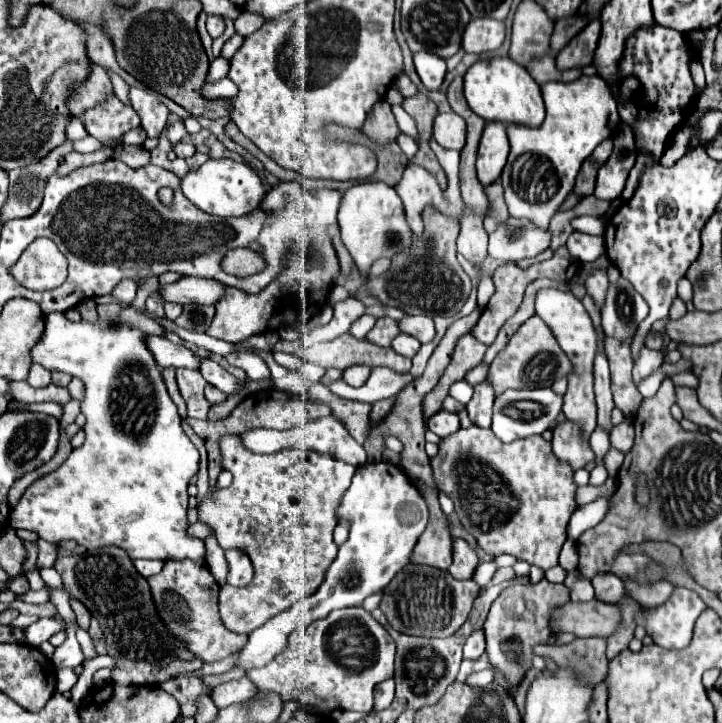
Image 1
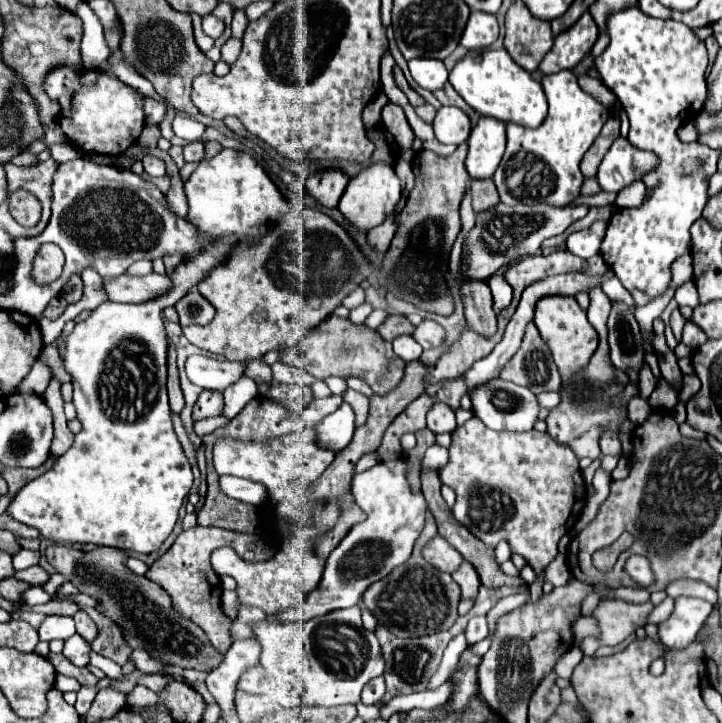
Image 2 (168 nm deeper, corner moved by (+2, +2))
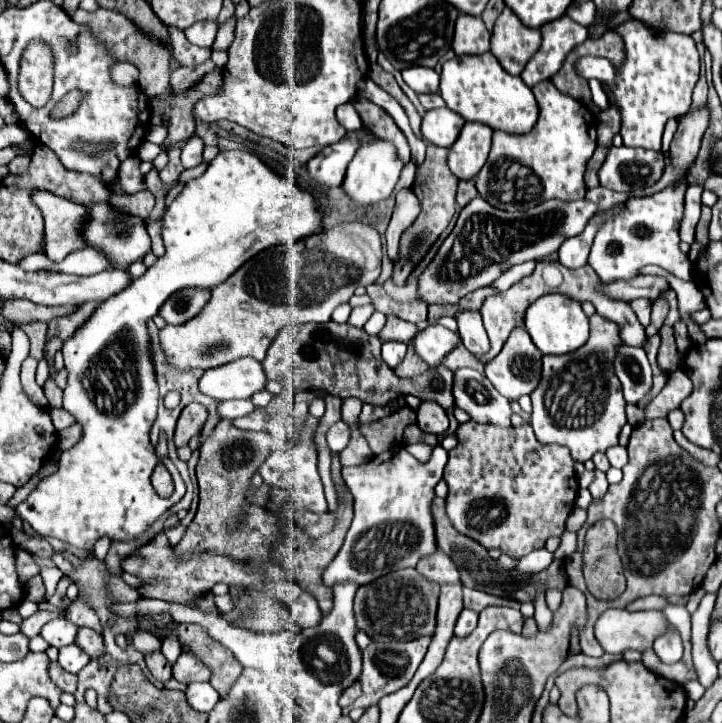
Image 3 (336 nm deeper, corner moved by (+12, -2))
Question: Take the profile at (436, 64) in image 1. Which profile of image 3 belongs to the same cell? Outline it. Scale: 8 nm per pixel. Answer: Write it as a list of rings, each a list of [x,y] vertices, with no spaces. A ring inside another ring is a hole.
[[[414,66],[414,68],[406,68],[402,72],[404,82],[416,92],[438,92],[438,84],[440,84],[440,76],[426,66]]]

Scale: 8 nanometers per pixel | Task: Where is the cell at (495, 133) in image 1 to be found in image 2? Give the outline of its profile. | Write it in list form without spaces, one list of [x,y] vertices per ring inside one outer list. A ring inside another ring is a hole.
[[[480,118],[468,138],[466,170],[472,180],[492,178],[506,148],[506,124],[496,118]]]

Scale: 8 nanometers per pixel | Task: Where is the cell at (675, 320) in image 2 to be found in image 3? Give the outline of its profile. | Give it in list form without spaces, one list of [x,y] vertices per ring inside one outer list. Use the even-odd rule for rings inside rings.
[[[662,326],[660,328],[660,352],[658,352],[658,364],[664,370],[664,373],[670,374],[683,366],[682,354],[676,350],[676,342],[674,342],[674,330],[672,326]]]

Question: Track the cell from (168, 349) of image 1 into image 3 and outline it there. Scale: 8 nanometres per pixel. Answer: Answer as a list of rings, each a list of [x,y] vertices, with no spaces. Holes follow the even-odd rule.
[[[240,358],[232,364],[212,368],[202,374],[200,390],[214,400],[252,400],[256,392],[266,388],[262,364],[252,358]]]

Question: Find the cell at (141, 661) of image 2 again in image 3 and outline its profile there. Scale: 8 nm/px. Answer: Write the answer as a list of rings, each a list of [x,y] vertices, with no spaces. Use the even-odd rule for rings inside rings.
[[[138,630],[138,632],[134,634],[134,646],[136,646],[136,650],[140,650],[142,654],[148,654],[148,652],[160,650],[160,638],[156,638],[156,636],[150,634],[150,632]]]

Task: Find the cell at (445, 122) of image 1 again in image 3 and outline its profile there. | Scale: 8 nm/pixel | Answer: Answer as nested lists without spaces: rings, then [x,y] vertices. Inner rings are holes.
[[[450,108],[428,110],[422,118],[422,134],[426,142],[450,148],[464,126],[464,118]]]

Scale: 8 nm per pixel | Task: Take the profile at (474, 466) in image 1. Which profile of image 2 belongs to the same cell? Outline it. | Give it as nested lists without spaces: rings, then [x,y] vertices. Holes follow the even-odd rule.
[[[474,416],[452,432],[450,458],[448,464],[440,470],[440,480],[456,492],[456,504],[452,512],[460,524],[464,524],[488,548],[496,548],[498,542],[506,540],[510,550],[520,554],[532,566],[532,570],[538,574],[538,584],[530,584],[530,600],[538,600],[544,584],[544,568],[556,558],[560,538],[574,528],[586,504],[587,485],[580,474],[574,452],[554,442],[546,432],[494,432]]]

